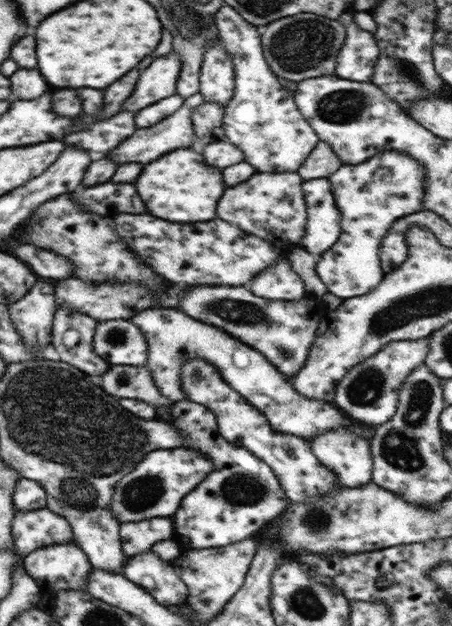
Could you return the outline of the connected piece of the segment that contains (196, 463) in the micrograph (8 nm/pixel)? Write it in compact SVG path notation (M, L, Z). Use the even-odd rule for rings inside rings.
M192 448L158 449L147 453L134 471L122 477L115 485L110 509L119 523L140 521L153 517L169 517L180 508L183 498L212 473L212 460L206 453Z

